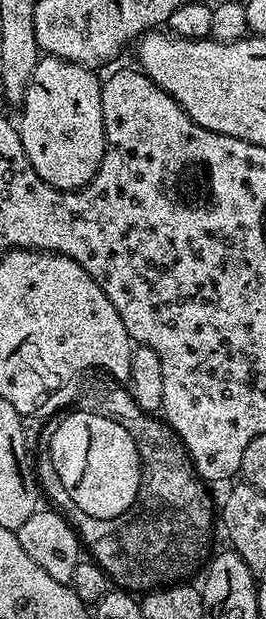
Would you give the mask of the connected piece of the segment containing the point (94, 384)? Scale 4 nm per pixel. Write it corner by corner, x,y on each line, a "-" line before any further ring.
90,381
78,393
77,412
104,415
104,419
112,419
112,423
120,423
128,435
132,435
132,443
136,443
136,451
140,459
140,475
142,482
138,494
130,509
124,513
122,519
110,519
110,533
112,537
87,539
85,548
90,550
89,556
106,573
115,586
126,591
153,591
169,587
190,579
194,572
201,570
211,556
210,528
216,525
216,501
210,498
207,482
199,477
194,469
194,461
184,447
184,443
174,434
173,429
165,420
146,413
137,405
125,388
117,384
105,385
102,381

